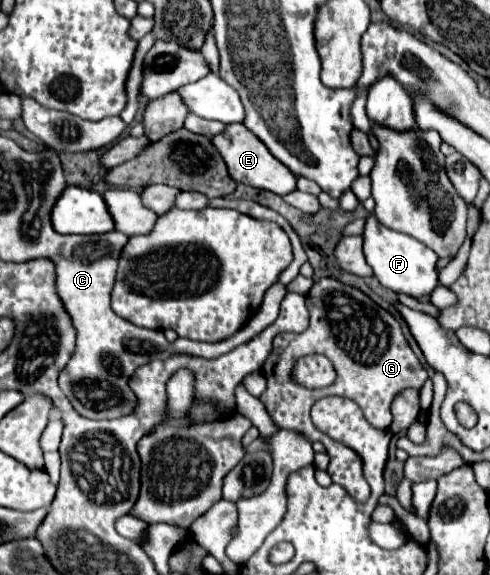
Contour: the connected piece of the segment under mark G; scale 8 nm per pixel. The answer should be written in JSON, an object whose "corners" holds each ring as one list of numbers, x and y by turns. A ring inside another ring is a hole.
{"corners":[[320,278,306,294,306,304,310,310,308,330,300,334,280,334,274,338,274,350,262,366,268,388,260,396,260,400,264,402,278,428,302,432,310,442,322,442,330,456,328,474,332,476,332,482,344,486,352,498,366,500,370,496,370,486,362,474,362,458,354,450,320,432,310,420,310,408,318,398,346,396,362,408,366,420,374,428,386,430,392,422,390,404,394,396,402,388,422,388,422,384,428,380,428,374,408,346,398,320,390,312,374,304,364,292,334,278],[308,354,324,354,332,362,336,370,334,384,320,390,298,388,292,378,292,370,296,360]]}

